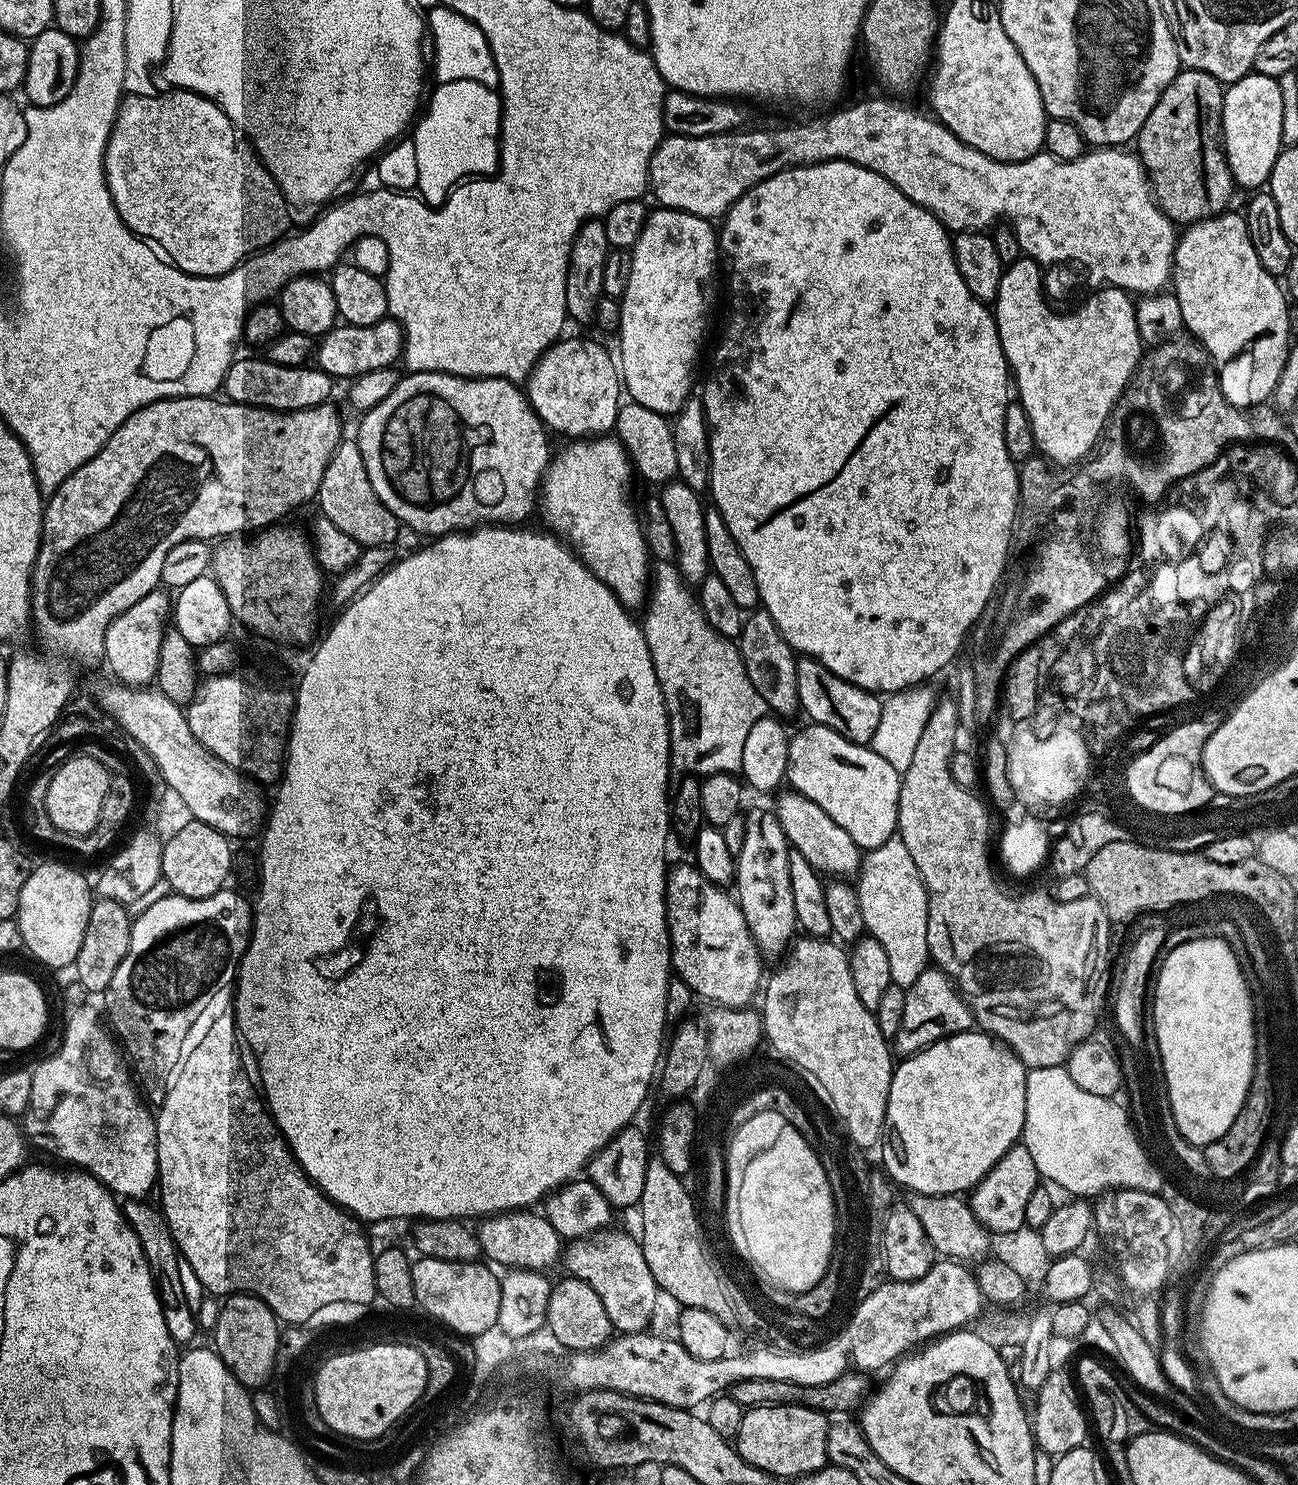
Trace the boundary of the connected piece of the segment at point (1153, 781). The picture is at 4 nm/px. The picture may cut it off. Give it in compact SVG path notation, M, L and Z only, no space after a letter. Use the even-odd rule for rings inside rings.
M1192 725L1178 730L1168 730L1157 744L1149 743L1143 752L1136 757L1130 779L1132 792L1139 800L1139 807L1148 812L1152 808L1176 812L1188 810L1202 804L1212 792L1188 792L1188 788L1196 788L1200 780L1208 780L1204 773L1204 743L1207 740L1203 725ZM1180 780L1184 780L1184 792L1176 792L1180 788Z

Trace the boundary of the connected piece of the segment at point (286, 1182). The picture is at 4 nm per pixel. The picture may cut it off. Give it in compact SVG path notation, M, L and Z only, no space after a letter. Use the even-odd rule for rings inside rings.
M225 990L214 994L210 1002L206 1002L202 1014L190 1026L186 1034L186 1042L182 1042L181 1061L171 1077L164 1094L164 1101L158 1106L156 1117L156 1174L158 1177L158 1193L160 1192L159 1207L164 1214L164 1221L168 1224L170 1234L176 1243L176 1250L180 1253L183 1263L196 1275L196 1280L205 1288L205 1293L216 1298L231 1297L242 1294L247 1288L259 1292L268 1300L272 1308L280 1316L288 1320L303 1320L313 1309L332 1300L373 1300L377 1299L376 1278L374 1276L374 1248L368 1245L368 1236L364 1233L365 1225L357 1220L351 1212L340 1207L319 1186L304 1173L296 1155L284 1141L280 1127L272 1119L271 1111L266 1107L261 1093L252 1089L252 1080L244 1073L244 1064L240 1061L240 1052L236 1049L238 1032L234 1015L234 996Z

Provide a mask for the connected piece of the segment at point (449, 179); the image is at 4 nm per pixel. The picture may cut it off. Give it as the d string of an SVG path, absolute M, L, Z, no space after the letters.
M462 79L461 82L450 82L439 84L434 88L435 92L429 95L423 116L417 121L415 128L413 129L412 145L416 152L416 164L418 164L418 185L417 191L420 198L428 207L440 207L444 204L444 201L448 198L448 193L453 191L462 181L469 178L478 178L480 174L486 174L485 176L493 175L499 169L499 133L500 133L500 120L501 120L501 104L499 93L492 89L489 85L485 85L478 82L469 82L466 79Z

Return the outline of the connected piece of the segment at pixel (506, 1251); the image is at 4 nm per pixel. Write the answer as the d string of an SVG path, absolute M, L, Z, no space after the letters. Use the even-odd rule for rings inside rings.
M509 1210L506 1212L497 1212L489 1214L479 1221L480 1224L474 1228L474 1239L480 1244L481 1253L493 1265L504 1264L505 1269L510 1268L530 1268L533 1270L547 1269L547 1264L552 1263L562 1250L562 1238L554 1230L554 1226L550 1226L548 1219L536 1210Z

